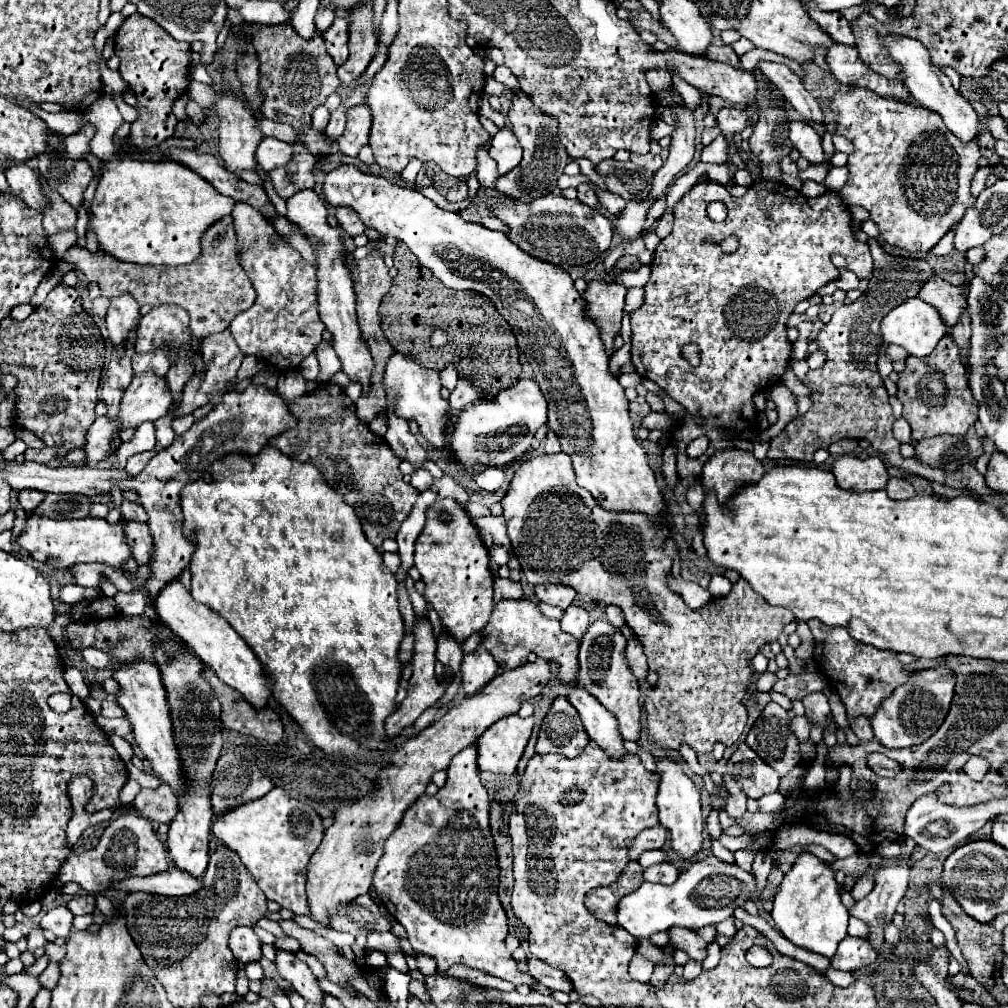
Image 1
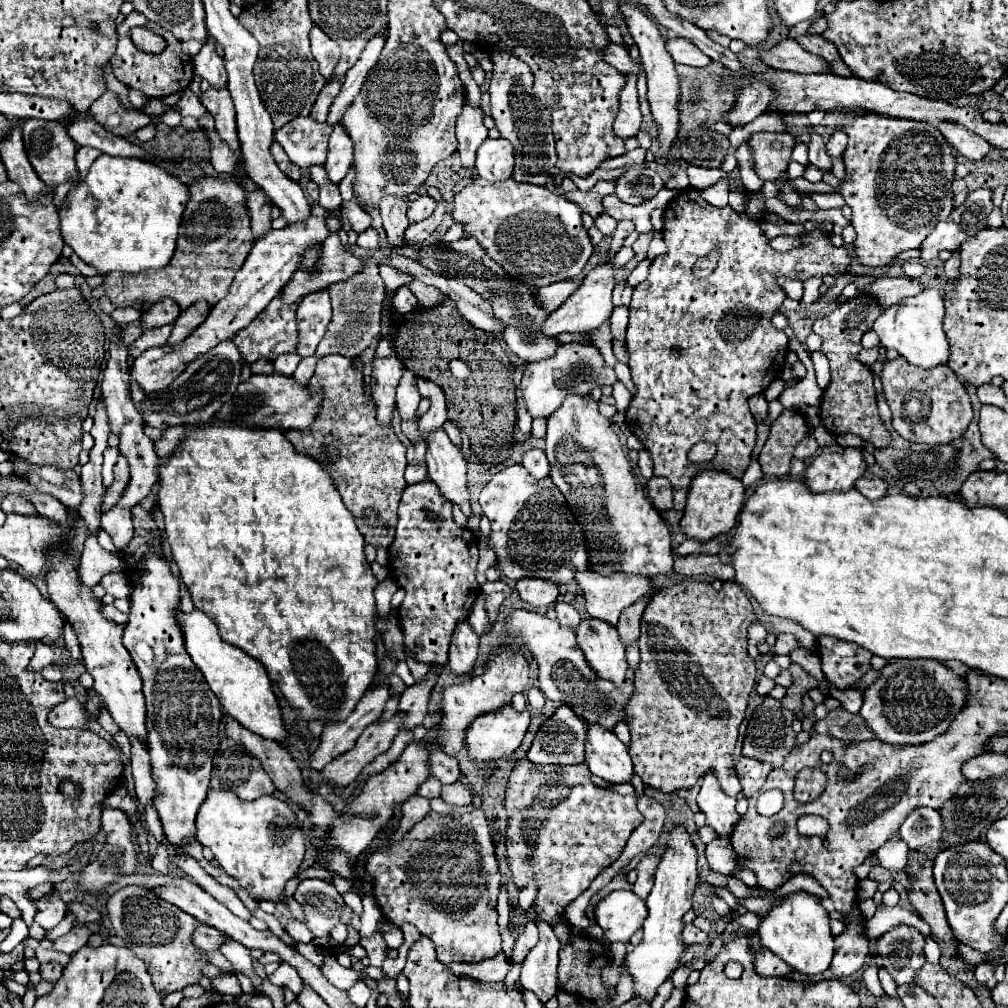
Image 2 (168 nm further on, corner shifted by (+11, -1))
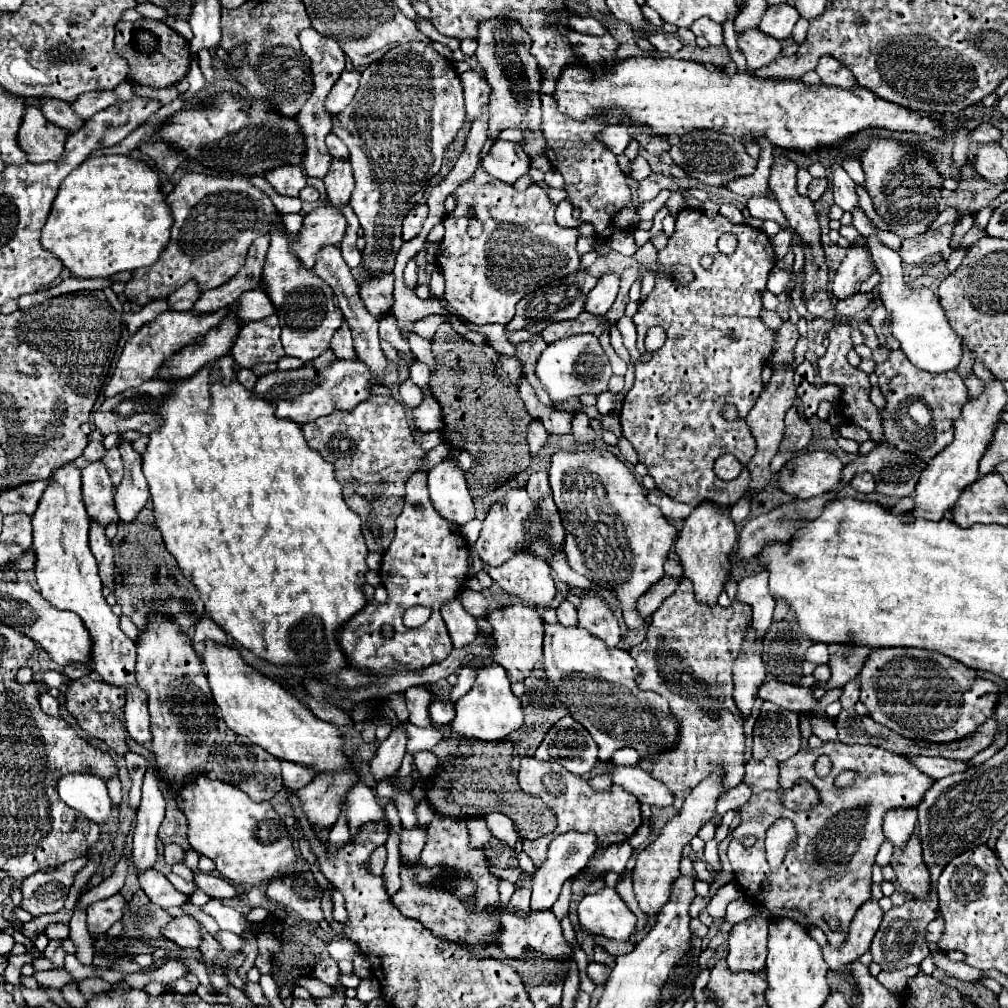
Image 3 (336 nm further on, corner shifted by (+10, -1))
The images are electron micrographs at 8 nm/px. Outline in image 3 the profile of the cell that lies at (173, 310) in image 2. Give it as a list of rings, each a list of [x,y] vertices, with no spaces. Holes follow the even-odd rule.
[[[194,280],[186,282],[182,288],[178,288],[176,292],[172,292],[166,302],[168,302],[168,310],[174,310],[174,312],[186,312],[194,306],[196,298],[200,296],[200,290],[196,286]]]

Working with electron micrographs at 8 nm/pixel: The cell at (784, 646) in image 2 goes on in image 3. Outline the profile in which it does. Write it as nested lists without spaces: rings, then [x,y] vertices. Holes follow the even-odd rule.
[[[812,644],[806,654],[804,660],[814,662],[814,664],[826,664],[828,662],[828,646],[826,644]]]

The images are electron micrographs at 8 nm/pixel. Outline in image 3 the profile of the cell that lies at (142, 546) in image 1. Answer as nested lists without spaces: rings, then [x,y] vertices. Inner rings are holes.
[[[120,442],[118,450],[124,460],[124,480],[114,492],[114,506],[118,508],[120,522],[132,522],[146,506],[150,494],[142,474],[142,456],[132,448],[132,442]]]

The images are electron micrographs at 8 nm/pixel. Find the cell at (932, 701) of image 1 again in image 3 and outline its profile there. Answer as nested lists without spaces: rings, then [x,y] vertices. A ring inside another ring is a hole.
[[[886,648],[886,652],[872,652],[860,672],[860,702],[868,708],[868,714],[878,724],[888,726],[910,740],[924,742],[952,742],[972,734],[980,724],[992,716],[996,706],[996,684],[982,680],[974,670],[942,656],[940,652],[914,652],[914,648]]]

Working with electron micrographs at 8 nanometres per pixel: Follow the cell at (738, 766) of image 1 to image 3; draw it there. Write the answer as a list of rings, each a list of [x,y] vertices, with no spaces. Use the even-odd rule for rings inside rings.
[[[774,758],[746,762],[744,784],[752,788],[754,794],[768,788],[778,788],[778,762]]]

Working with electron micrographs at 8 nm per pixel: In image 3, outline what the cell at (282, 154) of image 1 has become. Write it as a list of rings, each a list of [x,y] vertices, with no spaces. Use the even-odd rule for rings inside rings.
[[[282,166],[274,168],[274,172],[266,172],[266,180],[274,186],[274,190],[282,196],[298,196],[306,186],[306,176],[300,166]]]

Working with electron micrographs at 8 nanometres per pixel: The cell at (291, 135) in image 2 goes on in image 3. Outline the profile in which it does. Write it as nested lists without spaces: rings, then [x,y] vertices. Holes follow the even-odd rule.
[[[328,134],[326,136],[326,146],[328,146],[328,150],[330,150],[330,154],[332,156],[336,156],[336,158],[346,158],[348,160],[348,148],[342,144],[342,140],[336,136],[336,134]]]

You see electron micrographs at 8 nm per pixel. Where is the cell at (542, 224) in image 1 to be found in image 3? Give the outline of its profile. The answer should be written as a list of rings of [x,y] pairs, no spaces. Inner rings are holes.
[[[482,168],[474,172],[470,180],[456,188],[458,204],[452,214],[444,218],[446,234],[442,238],[442,250],[438,256],[438,266],[446,278],[444,298],[448,300],[454,314],[462,316],[464,320],[486,326],[486,324],[508,324],[514,316],[514,306],[520,298],[534,292],[542,284],[550,284],[550,280],[560,280],[580,268],[580,254],[576,250],[576,240],[580,236],[578,228],[564,228],[556,222],[556,204],[548,198],[546,190],[538,184],[528,186],[526,190],[516,190],[512,184],[496,180],[488,176]],[[468,208],[474,208],[478,218],[484,224],[484,232],[478,238],[470,238],[466,232],[468,226]]]

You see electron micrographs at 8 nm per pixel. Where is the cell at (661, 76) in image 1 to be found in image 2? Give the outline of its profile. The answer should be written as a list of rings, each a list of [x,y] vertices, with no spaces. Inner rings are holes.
[[[607,44],[603,50],[601,50],[601,54],[603,54],[603,60],[609,64],[609,66],[613,66],[613,68],[617,68],[621,74],[625,74],[625,72],[629,72],[629,70],[635,70],[635,72],[641,72],[641,66],[637,66],[631,58],[629,58],[629,52],[627,52],[627,48],[623,46],[623,44]]]

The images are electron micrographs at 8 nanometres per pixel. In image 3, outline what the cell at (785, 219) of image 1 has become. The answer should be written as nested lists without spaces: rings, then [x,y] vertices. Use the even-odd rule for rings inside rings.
[[[684,208],[676,216],[676,230],[668,238],[666,248],[658,252],[658,262],[662,268],[662,276],[656,276],[654,290],[644,302],[640,302],[640,308],[632,318],[638,330],[638,352],[642,358],[634,364],[636,378],[622,402],[622,434],[632,442],[640,462],[654,478],[656,488],[670,498],[686,502],[690,506],[698,506],[704,500],[732,506],[740,496],[746,494],[750,472],[742,470],[736,480],[726,482],[714,474],[714,462],[722,454],[732,454],[742,466],[746,466],[756,452],[756,440],[746,424],[746,414],[752,410],[762,392],[762,368],[768,364],[768,358],[774,350],[774,330],[766,328],[760,318],[762,292],[766,292],[768,274],[776,264],[774,248],[770,244],[770,238],[758,228],[752,228],[748,224],[732,224],[722,214],[708,218],[704,210]],[[724,232],[734,232],[738,236],[738,248],[730,256],[718,252],[716,248],[716,242]],[[706,254],[714,258],[710,268],[704,268],[700,264],[702,256]],[[676,264],[690,266],[696,274],[696,280],[688,286],[678,284],[672,276],[672,268]],[[650,326],[662,326],[668,334],[664,346],[652,354],[648,354],[644,348],[646,330]],[[726,404],[732,404],[738,410],[738,418],[732,422],[722,416]]]

